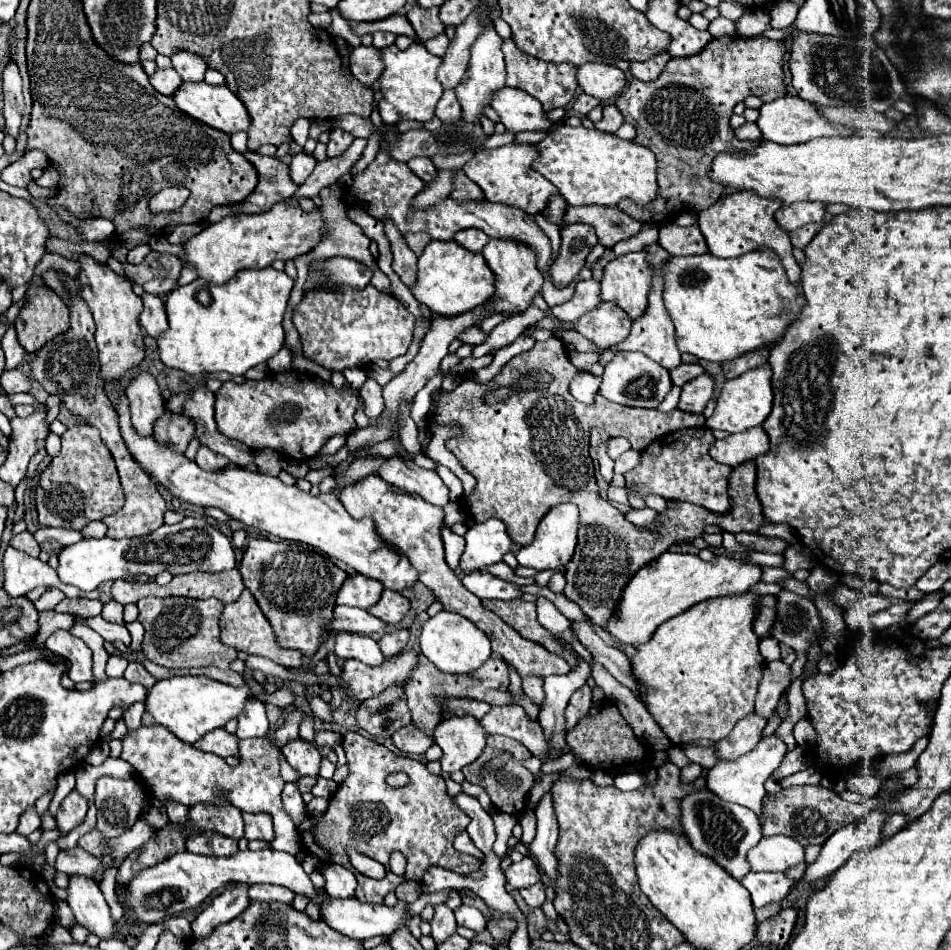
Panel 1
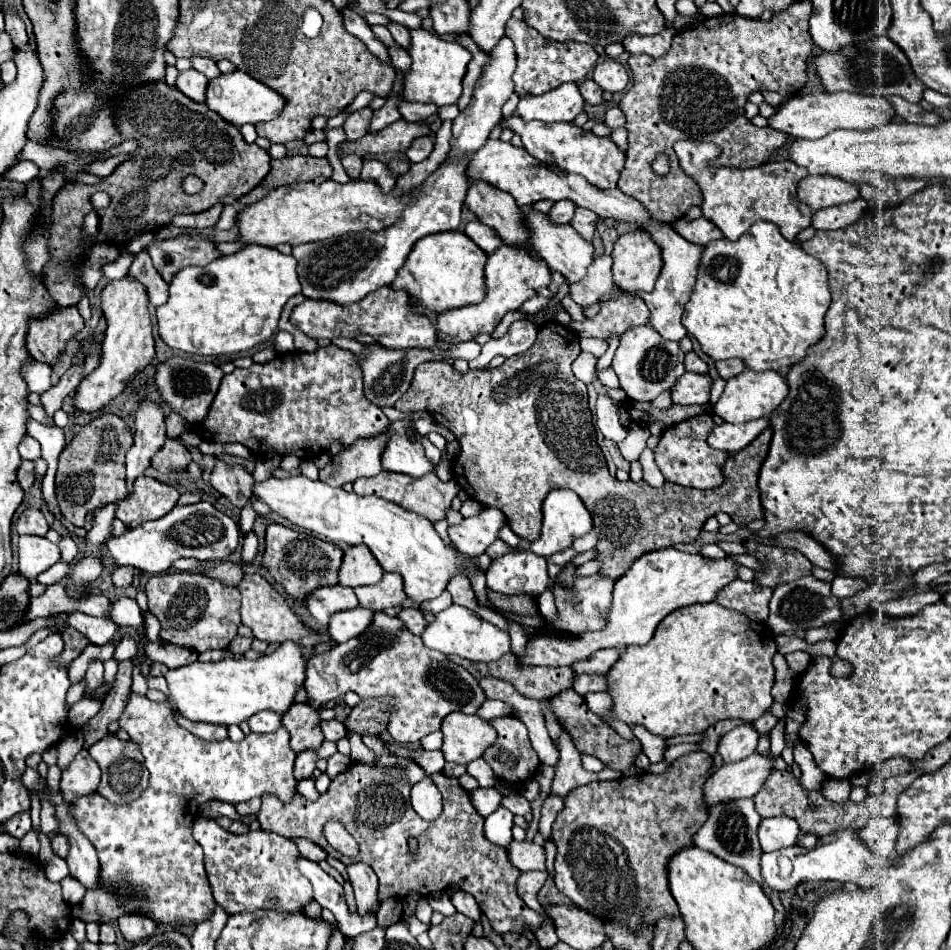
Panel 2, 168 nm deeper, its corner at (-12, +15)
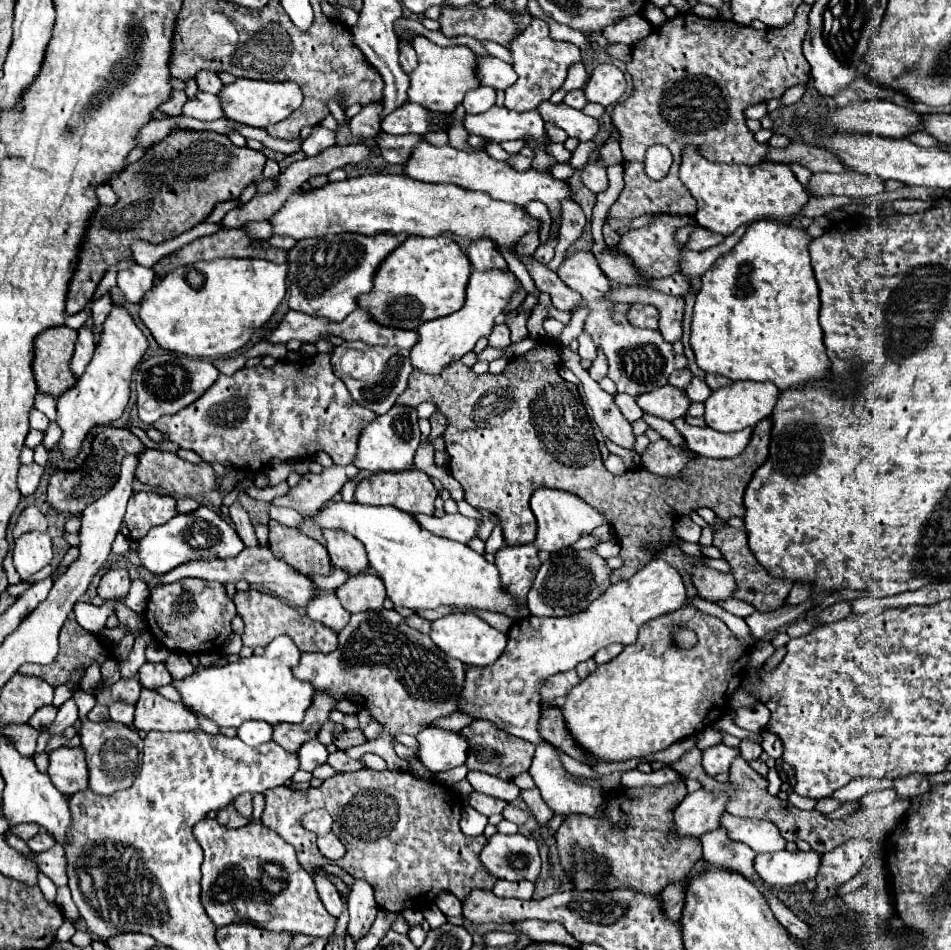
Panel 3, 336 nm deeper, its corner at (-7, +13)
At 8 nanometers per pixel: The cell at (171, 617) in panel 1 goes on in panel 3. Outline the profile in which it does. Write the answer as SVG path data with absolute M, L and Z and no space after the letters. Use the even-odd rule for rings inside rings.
M184 578L174 584L156 586L150 592L146 608L146 622L156 642L168 650L182 650L188 654L220 650L220 646L232 634L230 620L234 616L236 606L226 596L224 584L200 578Z

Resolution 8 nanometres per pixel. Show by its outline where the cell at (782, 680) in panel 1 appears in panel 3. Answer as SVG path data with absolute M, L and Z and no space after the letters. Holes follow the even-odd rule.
M746 740L746 742L740 744L740 756L742 756L746 762L756 760L760 754L762 754L762 746L760 746L760 744L750 742L750 740Z

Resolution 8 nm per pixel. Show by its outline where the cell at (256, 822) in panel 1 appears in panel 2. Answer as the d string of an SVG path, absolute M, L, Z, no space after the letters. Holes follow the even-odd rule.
M363 736L363 744L375 754L375 764L351 764L345 772L333 778L329 790L321 794L317 802L309 802L301 794L297 794L291 804L283 804L271 794L261 796L263 804L257 814L261 828L285 838L307 838L319 844L329 856L335 856L335 848L327 844L323 826L327 820L337 818L359 844L359 854L353 860L365 862L375 870L381 902L391 896L403 898L411 890L429 896L431 892L443 892L455 882L461 890L475 896L495 932L519 932L523 926L537 930L541 916L527 908L517 894L517 878L521 872L509 862L505 848L491 844L483 836L485 818L477 814L471 804L471 794L459 784L459 780L445 776L443 772L433 774L433 782L443 794L443 812L433 822L427 822L413 810L409 800L411 786L425 778L425 770L413 758L403 758L391 752L379 736ZM385 766L407 768L407 778L395 780L383 774ZM411 836L419 840L419 852L415 856L407 850L407 840Z

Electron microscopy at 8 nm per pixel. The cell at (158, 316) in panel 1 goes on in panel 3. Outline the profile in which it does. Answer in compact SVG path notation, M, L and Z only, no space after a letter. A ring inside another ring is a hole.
M134 264L118 272L118 286L126 294L128 302L140 302L146 296L146 292L152 290L154 280L154 270L144 268L140 264Z

